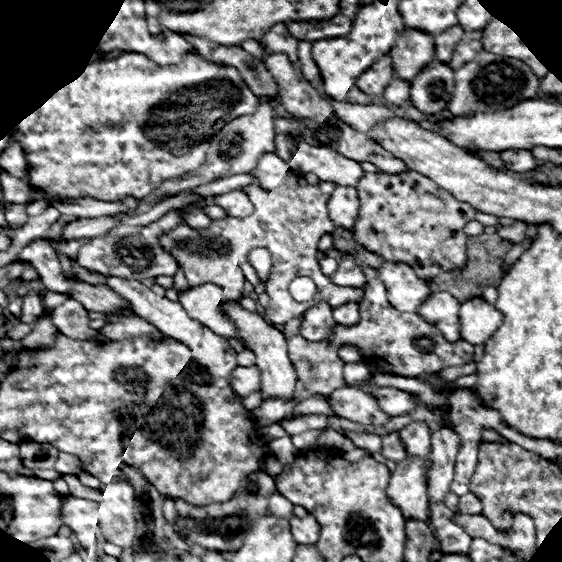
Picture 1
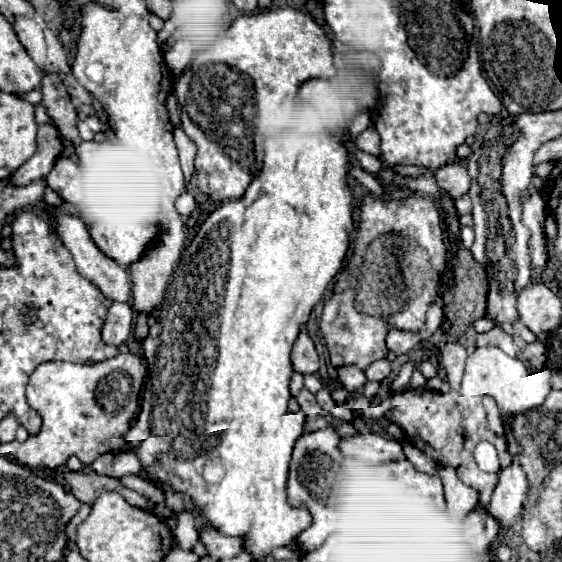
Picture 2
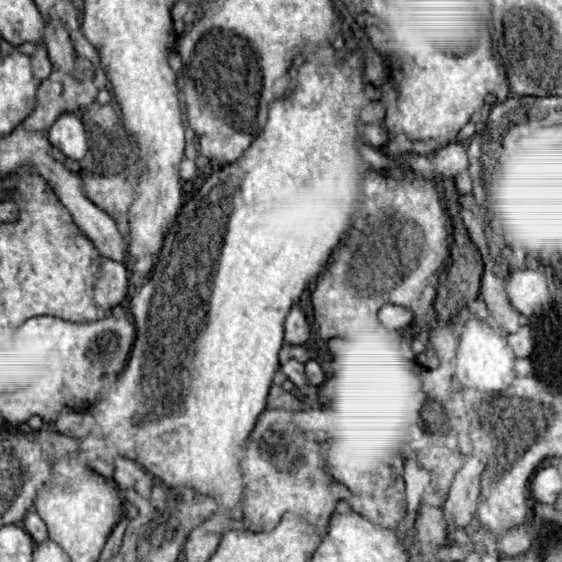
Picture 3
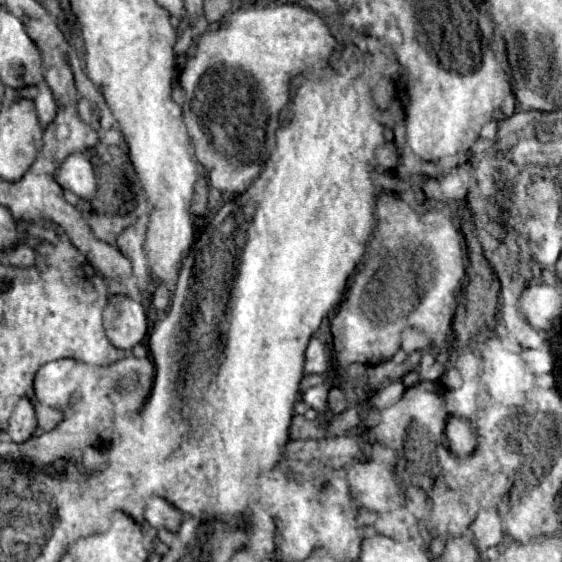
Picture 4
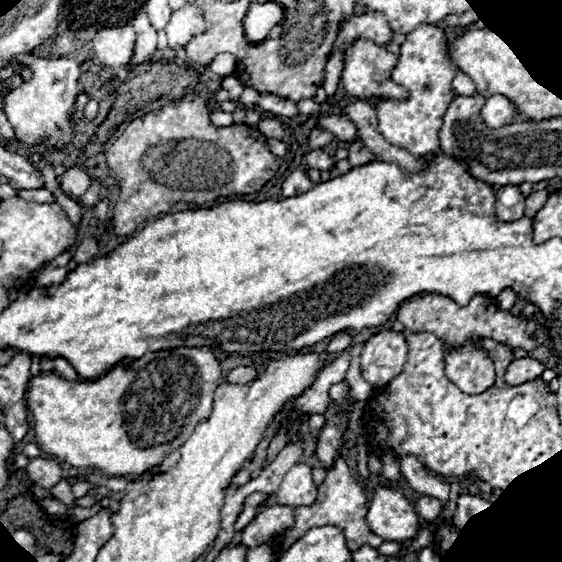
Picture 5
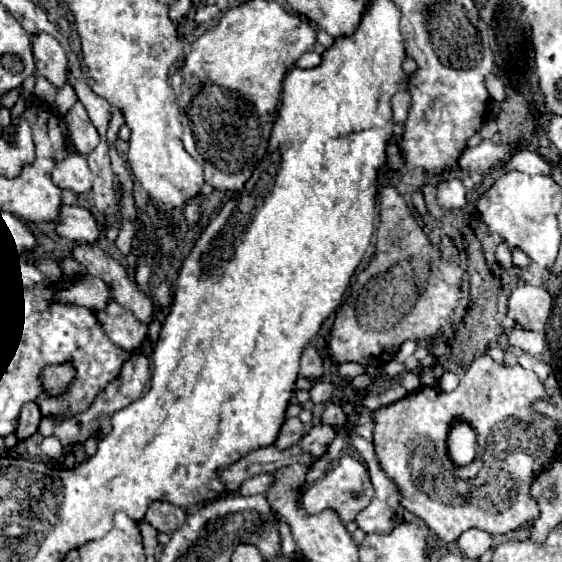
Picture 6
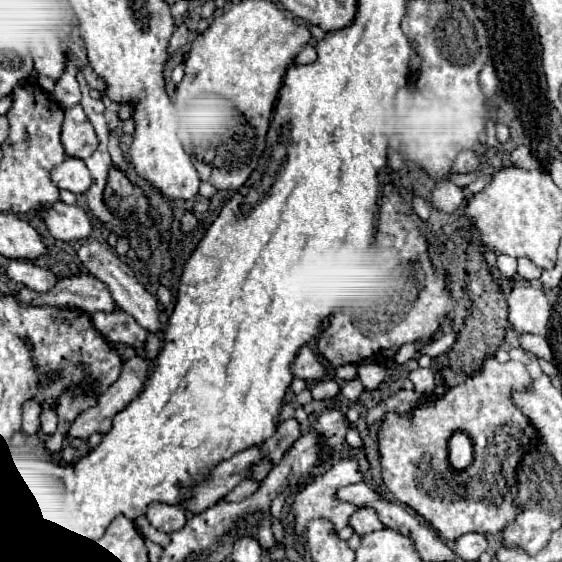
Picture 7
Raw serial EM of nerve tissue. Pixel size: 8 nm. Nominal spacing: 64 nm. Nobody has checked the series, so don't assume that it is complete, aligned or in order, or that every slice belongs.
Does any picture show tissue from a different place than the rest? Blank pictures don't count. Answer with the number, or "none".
1

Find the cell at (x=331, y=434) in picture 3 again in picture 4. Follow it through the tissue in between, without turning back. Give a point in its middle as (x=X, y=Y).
(x=337, y=453)

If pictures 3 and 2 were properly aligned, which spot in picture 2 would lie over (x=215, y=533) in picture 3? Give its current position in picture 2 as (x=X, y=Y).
(x=258, y=561)

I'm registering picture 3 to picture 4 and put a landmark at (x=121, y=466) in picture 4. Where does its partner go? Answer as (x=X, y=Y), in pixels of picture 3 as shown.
(x=95, y=427)

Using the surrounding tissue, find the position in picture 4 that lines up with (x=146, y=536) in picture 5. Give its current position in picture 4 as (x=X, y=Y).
(x=131, y=25)

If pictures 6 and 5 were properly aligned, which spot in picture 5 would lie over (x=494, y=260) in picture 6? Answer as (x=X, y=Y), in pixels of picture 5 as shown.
(x=104, y=105)

